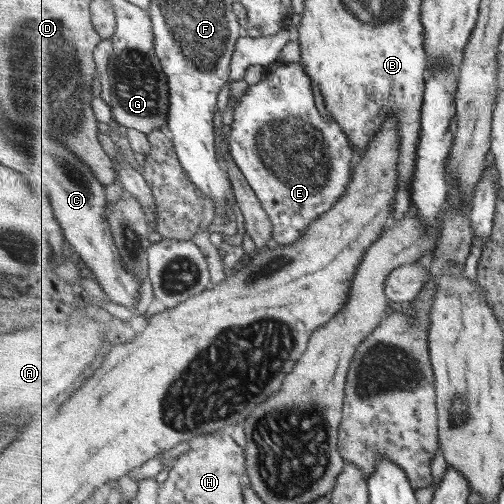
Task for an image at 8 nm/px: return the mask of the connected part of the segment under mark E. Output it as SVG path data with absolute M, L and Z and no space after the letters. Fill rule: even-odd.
M285 62L271 74L265 70L266 67L262 79L249 86L247 94L234 109L229 151L273 222L275 245L282 247L294 245L298 239L305 237L313 222L342 200L354 174L351 172L351 160L355 156L355 148L341 126L333 118L331 121L325 120L317 110L317 98L311 88L312 79L301 62Z

